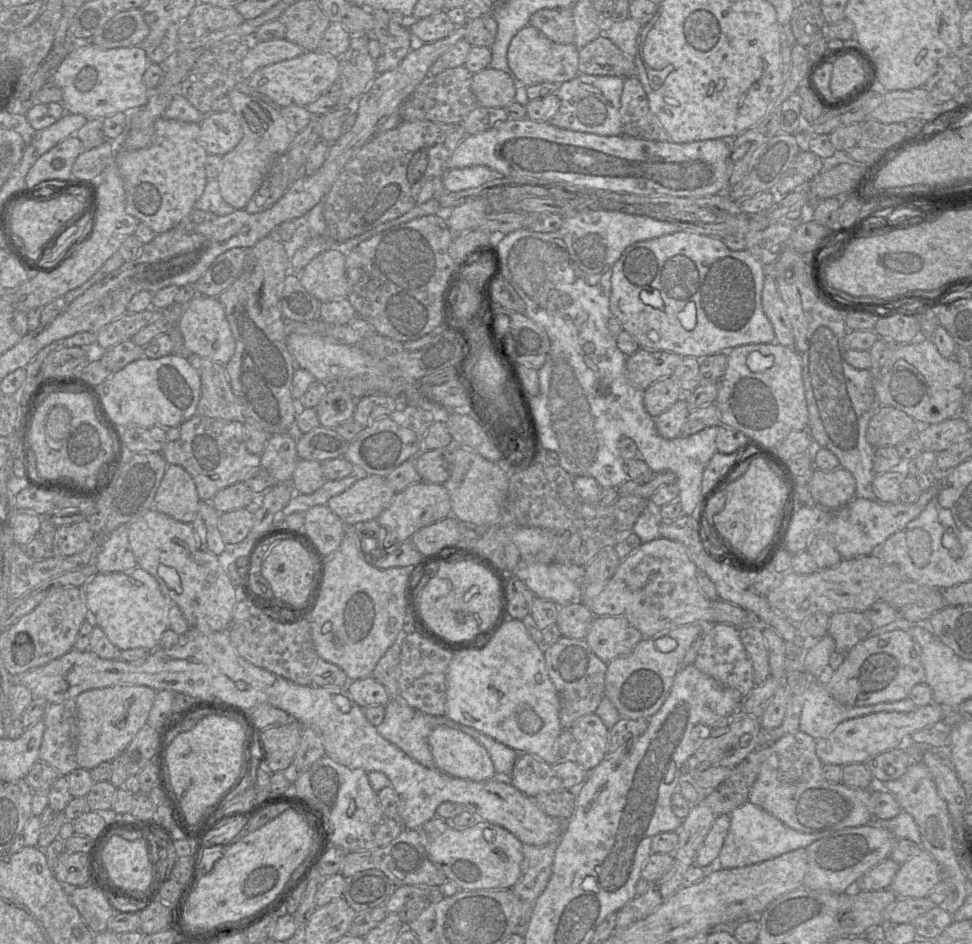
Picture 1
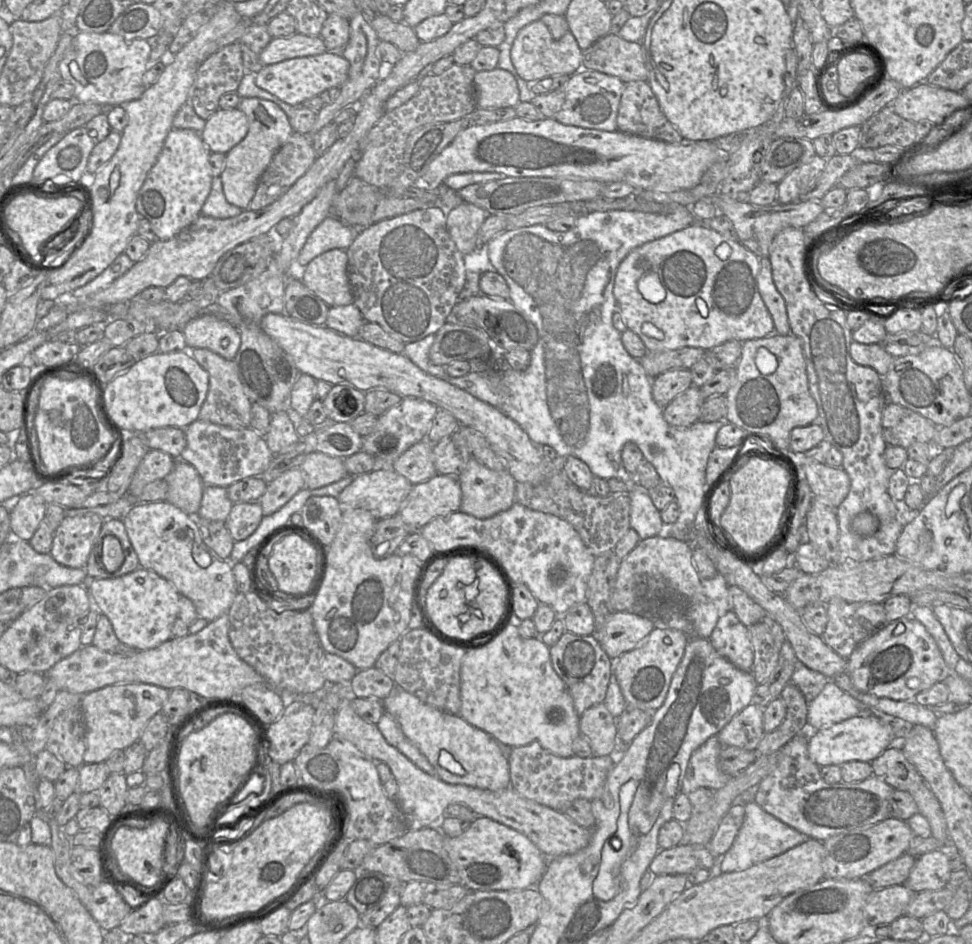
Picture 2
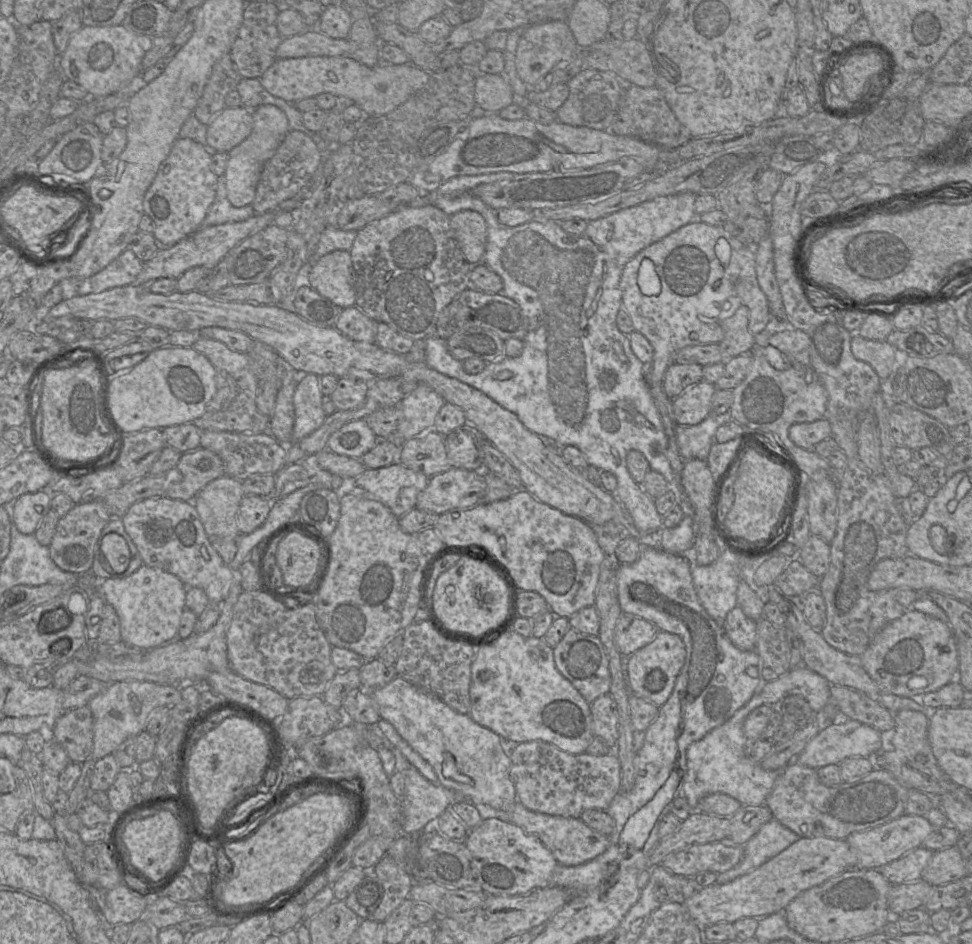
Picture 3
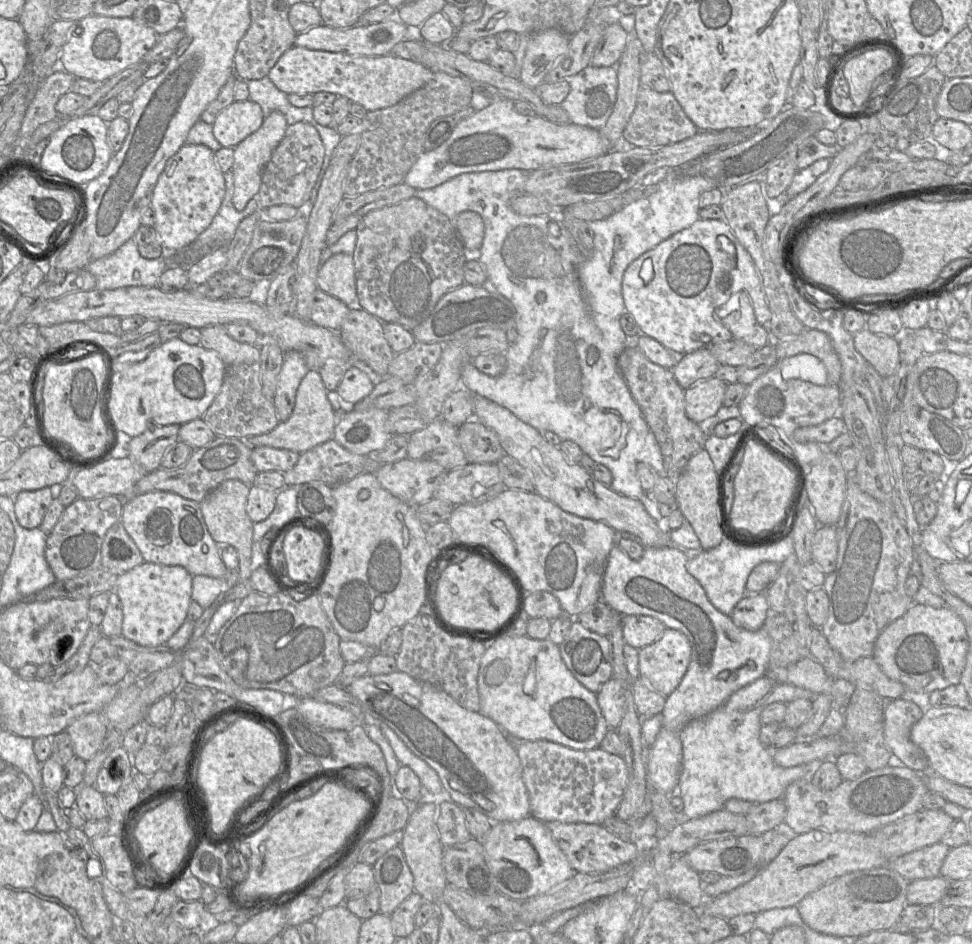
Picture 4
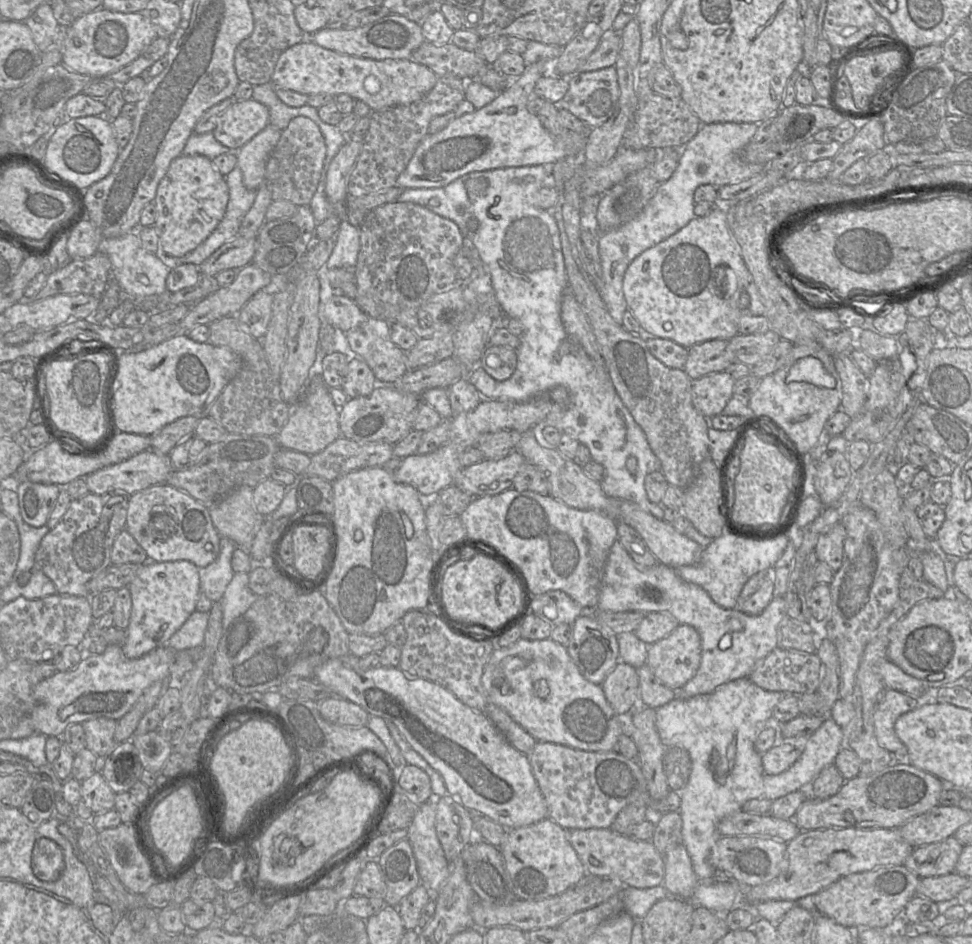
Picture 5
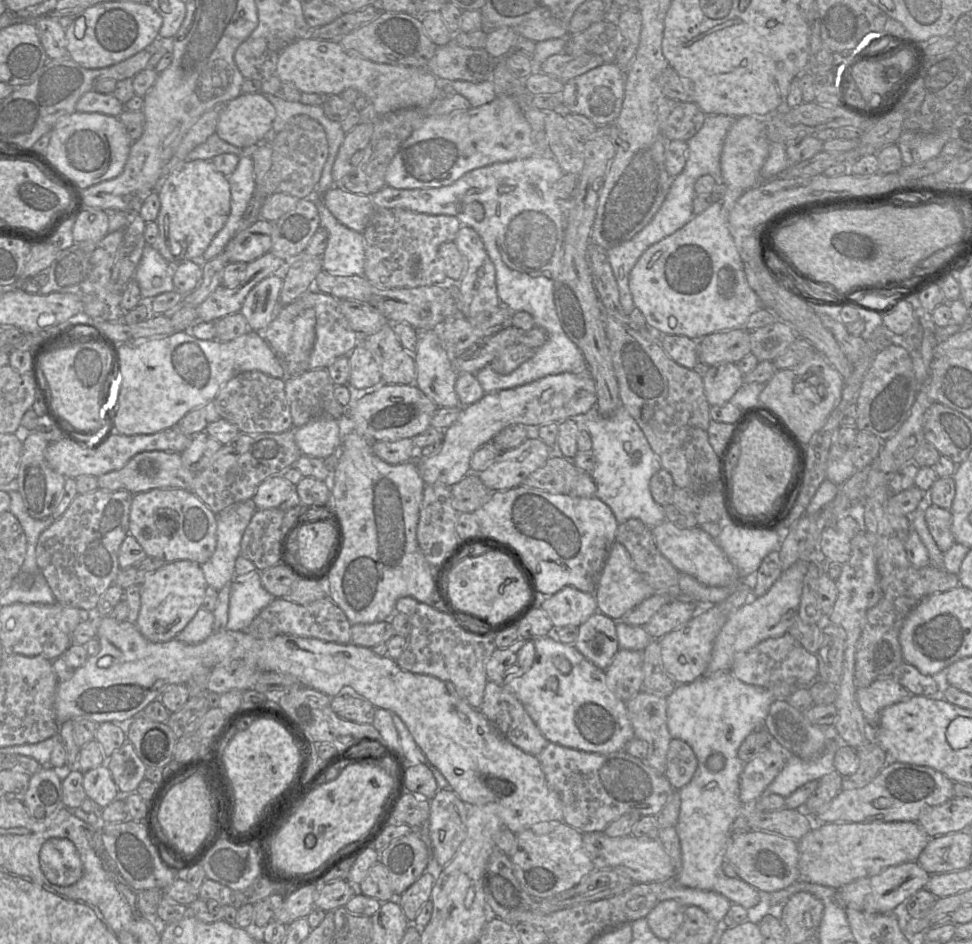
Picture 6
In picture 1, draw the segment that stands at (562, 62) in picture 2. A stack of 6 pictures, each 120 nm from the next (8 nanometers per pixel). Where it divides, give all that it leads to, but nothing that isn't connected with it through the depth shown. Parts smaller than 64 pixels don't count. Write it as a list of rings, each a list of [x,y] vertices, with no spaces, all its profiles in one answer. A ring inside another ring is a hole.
[[[531,25],[523,27],[512,38],[508,47],[507,62],[515,76],[526,86],[543,82],[569,81],[578,75],[579,49],[574,43],[556,43]]]

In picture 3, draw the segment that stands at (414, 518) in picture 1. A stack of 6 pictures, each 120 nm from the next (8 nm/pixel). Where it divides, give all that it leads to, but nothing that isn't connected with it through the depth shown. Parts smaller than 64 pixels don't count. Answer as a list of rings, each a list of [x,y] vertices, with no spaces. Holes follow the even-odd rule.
[[[451,467],[430,477],[426,488],[418,495],[415,507],[437,515],[452,509],[471,508],[483,501],[485,489],[484,471]]]

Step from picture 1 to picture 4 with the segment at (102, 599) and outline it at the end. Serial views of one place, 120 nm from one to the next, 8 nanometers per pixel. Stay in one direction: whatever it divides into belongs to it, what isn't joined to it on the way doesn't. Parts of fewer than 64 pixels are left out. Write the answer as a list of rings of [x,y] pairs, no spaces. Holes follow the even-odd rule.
[[[145,561],[119,575],[113,591],[123,606],[122,636],[143,647],[165,645],[187,618],[192,601],[192,579],[182,566]]]

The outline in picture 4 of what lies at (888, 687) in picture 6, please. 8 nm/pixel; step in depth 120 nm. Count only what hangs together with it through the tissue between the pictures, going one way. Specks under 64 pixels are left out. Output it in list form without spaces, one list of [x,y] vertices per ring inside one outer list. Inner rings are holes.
[[[908,699],[887,700],[884,708],[884,740],[892,754],[906,767],[920,774],[933,774],[925,753],[910,739],[912,726],[922,716],[920,707]]]

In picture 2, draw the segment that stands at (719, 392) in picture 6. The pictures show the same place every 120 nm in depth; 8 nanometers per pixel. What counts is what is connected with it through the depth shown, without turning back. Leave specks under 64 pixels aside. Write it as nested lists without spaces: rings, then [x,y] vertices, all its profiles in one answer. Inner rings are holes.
[[[691,386],[664,407],[664,419],[671,426],[690,426],[699,420],[704,402],[700,388]]]

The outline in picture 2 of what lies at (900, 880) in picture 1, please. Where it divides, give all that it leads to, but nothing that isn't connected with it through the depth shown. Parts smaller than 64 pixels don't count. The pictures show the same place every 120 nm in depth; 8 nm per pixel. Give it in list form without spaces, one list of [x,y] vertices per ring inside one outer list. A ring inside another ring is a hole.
[[[940,848],[917,858],[904,885],[914,893],[943,889],[951,876],[946,848]]]

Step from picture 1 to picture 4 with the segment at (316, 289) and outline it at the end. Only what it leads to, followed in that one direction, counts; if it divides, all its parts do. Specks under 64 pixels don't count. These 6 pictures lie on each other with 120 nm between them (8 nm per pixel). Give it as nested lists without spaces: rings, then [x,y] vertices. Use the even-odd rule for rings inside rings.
[[[338,253],[322,263],[317,274],[317,286],[350,309],[362,309],[356,293],[353,255]]]

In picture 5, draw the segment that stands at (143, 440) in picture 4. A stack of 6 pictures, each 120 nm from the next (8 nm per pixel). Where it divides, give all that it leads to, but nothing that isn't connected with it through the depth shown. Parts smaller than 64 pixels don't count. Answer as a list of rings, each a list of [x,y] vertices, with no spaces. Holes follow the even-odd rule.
[[[196,416],[181,417],[154,432],[150,435],[150,450],[168,456],[176,444],[194,434],[199,418]]]

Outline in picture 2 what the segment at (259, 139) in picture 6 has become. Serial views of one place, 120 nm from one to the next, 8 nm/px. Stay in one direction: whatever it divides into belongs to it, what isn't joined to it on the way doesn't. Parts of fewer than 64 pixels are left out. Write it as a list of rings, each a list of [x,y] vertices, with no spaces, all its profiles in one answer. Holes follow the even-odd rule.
[[[238,107],[219,108],[206,120],[206,125],[200,135],[211,153],[227,154],[245,138],[248,130],[248,118]]]

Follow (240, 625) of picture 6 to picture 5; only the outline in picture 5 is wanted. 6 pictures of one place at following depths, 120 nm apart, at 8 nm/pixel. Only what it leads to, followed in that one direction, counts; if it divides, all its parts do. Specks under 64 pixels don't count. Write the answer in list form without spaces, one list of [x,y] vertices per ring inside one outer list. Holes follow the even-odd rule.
[[[234,573],[219,601],[223,614],[223,629],[228,628],[234,619],[245,613],[258,597],[249,588],[249,573]]]

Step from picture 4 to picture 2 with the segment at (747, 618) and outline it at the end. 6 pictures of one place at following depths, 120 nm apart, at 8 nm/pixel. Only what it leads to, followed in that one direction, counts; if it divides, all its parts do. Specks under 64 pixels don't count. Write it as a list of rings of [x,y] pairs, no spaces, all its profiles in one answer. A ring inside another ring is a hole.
[[[732,610],[719,618],[709,641],[721,657],[742,671],[752,672],[754,652],[748,628]]]

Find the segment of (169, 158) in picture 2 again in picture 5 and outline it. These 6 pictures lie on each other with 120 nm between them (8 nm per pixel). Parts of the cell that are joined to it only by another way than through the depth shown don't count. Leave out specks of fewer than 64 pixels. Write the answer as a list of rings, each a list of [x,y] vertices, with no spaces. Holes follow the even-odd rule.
[[[205,156],[175,158],[160,181],[154,203],[157,218],[154,224],[160,250],[169,258],[180,258],[196,249],[216,229],[224,217],[229,201],[225,176]]]

